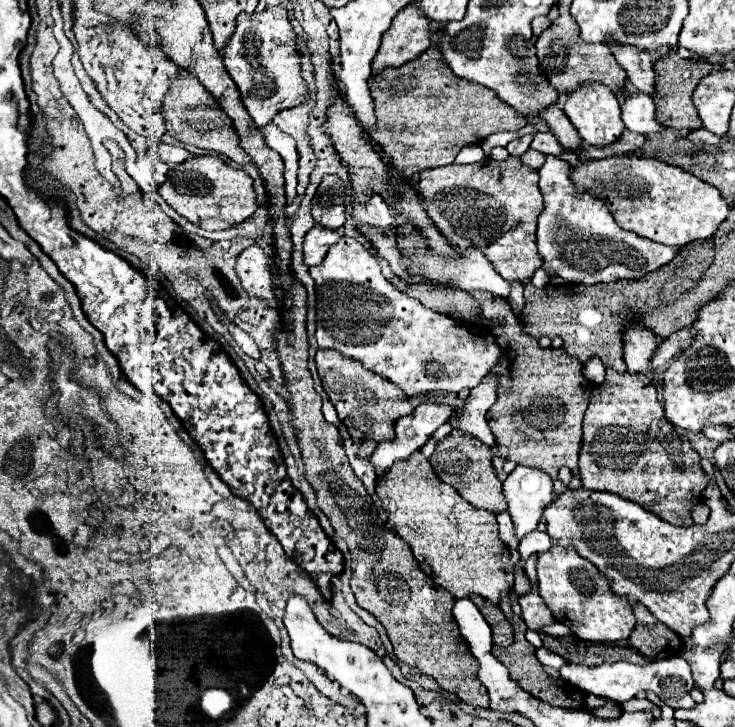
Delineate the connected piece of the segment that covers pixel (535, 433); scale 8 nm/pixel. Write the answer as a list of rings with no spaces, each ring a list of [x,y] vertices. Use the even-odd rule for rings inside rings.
[[[474,292],[474,298],[480,308],[480,318],[498,322],[492,332],[500,344],[502,358],[490,372],[498,378],[498,400],[488,410],[488,424],[496,444],[506,450],[508,460],[544,470],[554,480],[556,496],[580,488],[578,452],[582,442],[582,418],[594,384],[584,378],[582,364],[562,348],[542,348],[536,338],[528,336],[506,298],[492,296],[490,292]],[[562,466],[572,472],[570,484],[562,484],[558,478]]]

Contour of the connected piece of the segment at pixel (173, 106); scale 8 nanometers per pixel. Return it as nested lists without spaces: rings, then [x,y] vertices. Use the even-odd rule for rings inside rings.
[[[182,74],[176,80],[172,80],[168,92],[162,100],[162,116],[166,122],[166,130],[172,138],[180,140],[182,144],[192,144],[216,154],[224,154],[230,160],[234,160],[240,166],[250,164],[250,156],[240,148],[238,134],[232,126],[232,120],[226,116],[226,112],[218,106],[214,96],[198,82],[196,76]]]

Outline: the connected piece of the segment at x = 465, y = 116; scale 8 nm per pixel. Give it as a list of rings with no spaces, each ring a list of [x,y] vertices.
[[[430,46],[422,56],[410,60],[408,64],[396,68],[388,66],[380,74],[372,74],[368,86],[376,114],[376,126],[372,128],[370,136],[382,148],[384,156],[390,158],[388,162],[406,178],[412,178],[426,168],[452,164],[464,146],[480,144],[494,132],[516,132],[528,124],[524,116],[520,116],[512,106],[504,104],[504,100],[500,100],[492,90],[478,86],[476,82],[456,78],[448,64],[444,64],[444,56],[436,46]]]

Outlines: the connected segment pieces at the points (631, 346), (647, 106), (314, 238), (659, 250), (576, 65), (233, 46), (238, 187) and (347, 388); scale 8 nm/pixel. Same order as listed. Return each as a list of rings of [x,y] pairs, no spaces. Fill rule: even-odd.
[[[632,326],[624,332],[624,360],[630,374],[646,374],[650,370],[650,358],[658,348],[658,338],[642,328]]]
[[[636,94],[624,100],[622,104],[622,122],[628,130],[638,134],[656,134],[664,128],[656,120],[656,104],[646,94]]]
[[[314,226],[304,238],[304,264],[316,266],[324,260],[328,248],[340,240],[338,230],[328,230],[322,226]]]
[[[548,156],[538,170],[540,190],[544,192],[544,210],[538,218],[538,252],[548,274],[562,276],[566,282],[600,284],[616,280],[638,280],[648,272],[668,264],[678,248],[640,238],[632,232],[620,232],[604,202],[588,194],[578,194],[570,180],[570,164]]]
[[[568,8],[560,10],[560,18],[552,22],[552,26],[538,38],[536,42],[536,56],[542,74],[546,80],[556,88],[558,94],[570,94],[584,84],[604,84],[614,94],[624,92],[626,72],[620,68],[616,58],[612,56],[606,44],[588,44],[580,40],[578,24],[572,20]]]
[[[280,6],[238,16],[236,32],[224,48],[224,66],[236,82],[242,104],[258,128],[266,126],[276,112],[306,102],[306,84],[300,74],[300,54],[296,50],[288,14]]]
[[[192,156],[176,168],[168,170],[160,196],[186,220],[206,230],[226,230],[244,222],[258,208],[252,178],[238,168],[228,166],[216,156]]]
[[[318,350],[316,366],[324,390],[338,412],[338,418],[348,428],[354,440],[374,440],[374,442],[394,440],[396,420],[414,412],[414,406],[408,402],[404,392],[396,388],[396,384],[382,380],[374,372],[366,370],[360,362],[346,358],[336,350]]]

